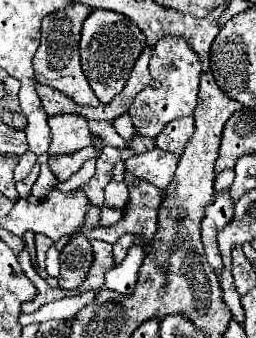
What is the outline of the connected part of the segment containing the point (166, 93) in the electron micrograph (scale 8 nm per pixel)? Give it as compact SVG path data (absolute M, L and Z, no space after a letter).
M165 36L159 40L153 48L153 56L149 62L151 76L155 80L153 86L141 90L129 110L129 116L135 124L137 134L155 138L161 134L161 130L175 118L181 116L193 116L193 110L197 106L197 88L199 88L199 76L201 76L201 62L191 44L183 36Z

